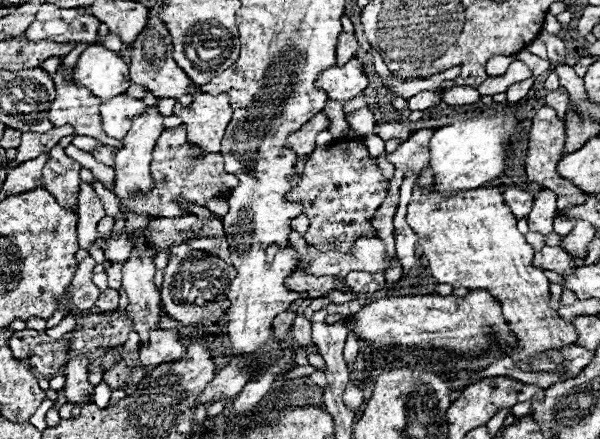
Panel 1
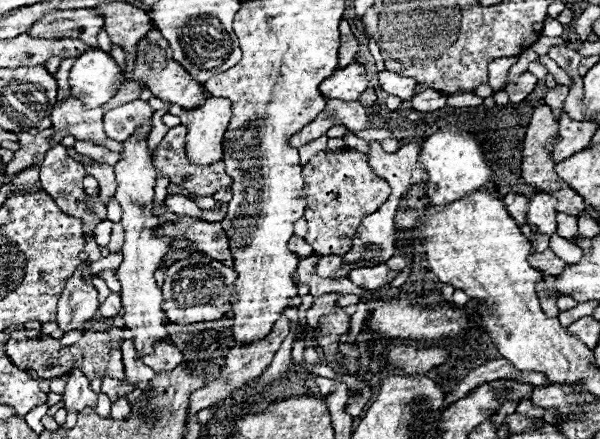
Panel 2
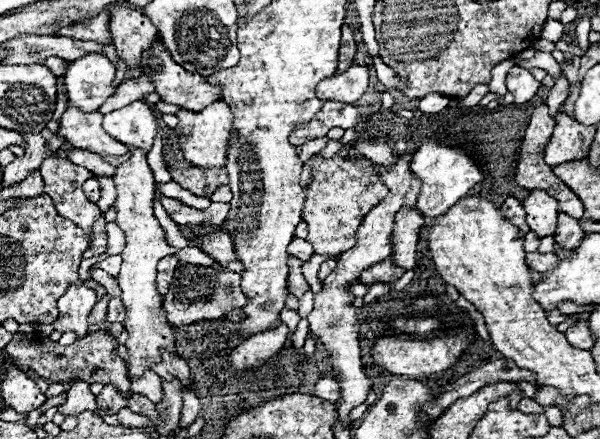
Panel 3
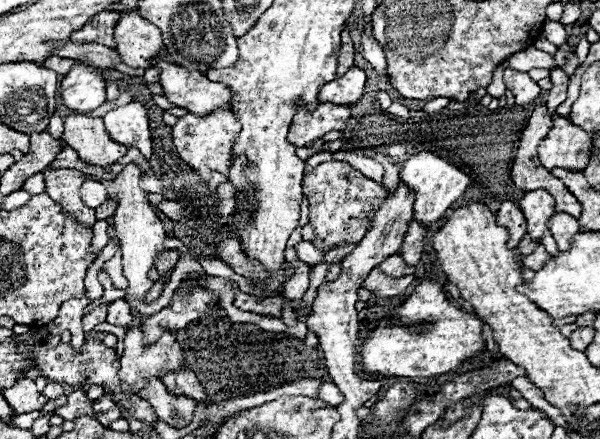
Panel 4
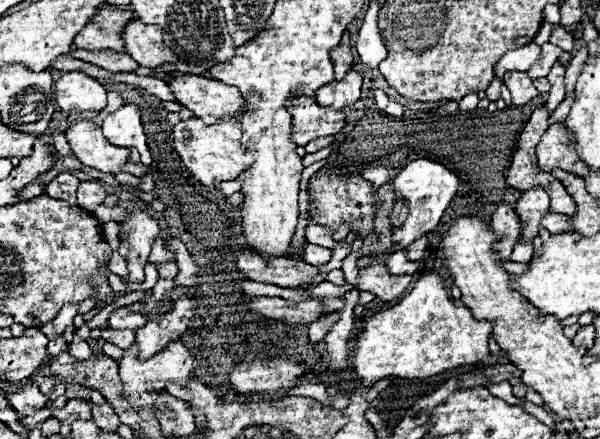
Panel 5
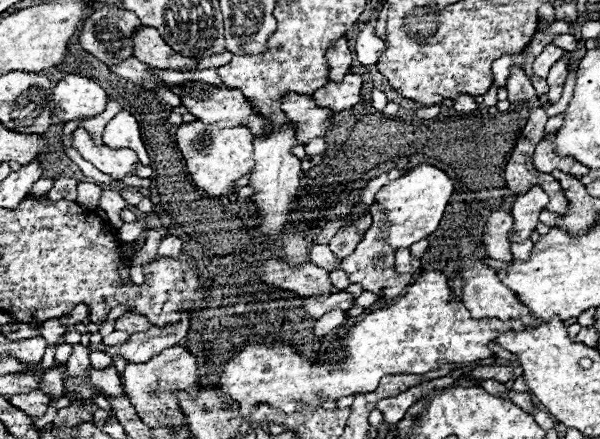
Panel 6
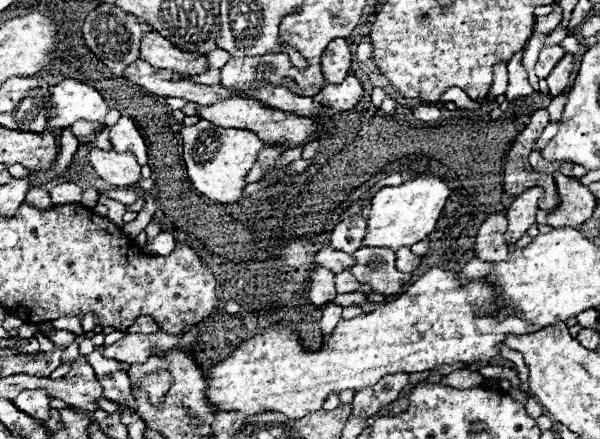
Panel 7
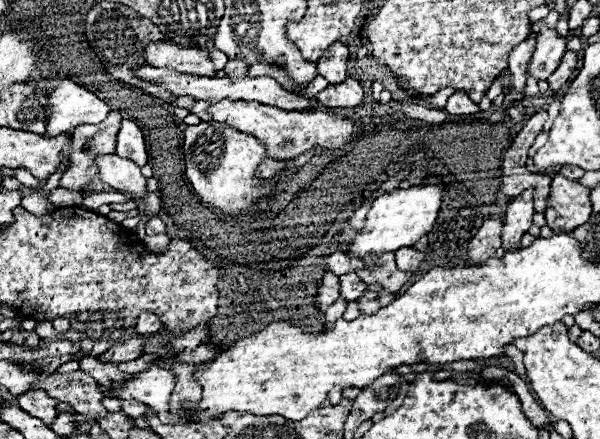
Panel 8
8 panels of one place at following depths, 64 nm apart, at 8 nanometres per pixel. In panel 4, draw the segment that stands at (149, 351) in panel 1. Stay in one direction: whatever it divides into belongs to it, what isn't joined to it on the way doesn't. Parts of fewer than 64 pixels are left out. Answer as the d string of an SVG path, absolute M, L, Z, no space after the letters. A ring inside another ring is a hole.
M180 368L180 370L174 370L174 372L162 372L160 378L166 384L166 388L176 396L190 396L198 404L208 400L208 394L204 392L196 374L188 368Z

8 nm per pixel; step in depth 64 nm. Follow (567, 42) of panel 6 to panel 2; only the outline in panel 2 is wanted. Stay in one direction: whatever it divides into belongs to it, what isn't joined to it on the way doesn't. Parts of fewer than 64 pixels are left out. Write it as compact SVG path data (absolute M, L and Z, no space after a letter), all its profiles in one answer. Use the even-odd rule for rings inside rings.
M546 18L544 20L544 30L542 30L542 36L550 36L550 38L556 38L556 36L560 36L562 34L562 30L564 30L564 26L556 20L556 18Z

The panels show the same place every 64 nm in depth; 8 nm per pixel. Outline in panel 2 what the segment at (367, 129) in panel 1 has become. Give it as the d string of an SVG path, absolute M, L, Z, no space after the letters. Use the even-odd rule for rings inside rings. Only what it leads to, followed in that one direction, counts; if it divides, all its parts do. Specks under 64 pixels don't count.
M328 100L326 108L316 116L316 120L306 124L306 128L302 128L300 132L296 132L290 138L290 146L300 148L300 146L316 140L318 136L326 134L336 124L344 124L348 130L354 130L354 132L366 130L370 126L368 114L360 102Z

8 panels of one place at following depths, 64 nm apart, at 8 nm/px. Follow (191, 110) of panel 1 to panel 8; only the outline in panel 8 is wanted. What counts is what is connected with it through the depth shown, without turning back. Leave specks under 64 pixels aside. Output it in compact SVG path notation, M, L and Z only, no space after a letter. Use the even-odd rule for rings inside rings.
M200 122L196 126L186 126L182 154L186 160L186 178L194 192L204 202L226 214L240 214L258 198L272 194L272 184L258 186L260 180L252 178L256 166L266 160L264 144L260 144L252 134L238 132L218 122Z

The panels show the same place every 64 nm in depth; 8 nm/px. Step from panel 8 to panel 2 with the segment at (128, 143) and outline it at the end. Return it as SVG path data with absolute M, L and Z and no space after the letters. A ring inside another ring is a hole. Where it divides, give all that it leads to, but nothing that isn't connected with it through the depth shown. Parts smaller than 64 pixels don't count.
M132 100L104 112L104 130L116 142L126 142L138 124L150 120L154 110L144 100Z

